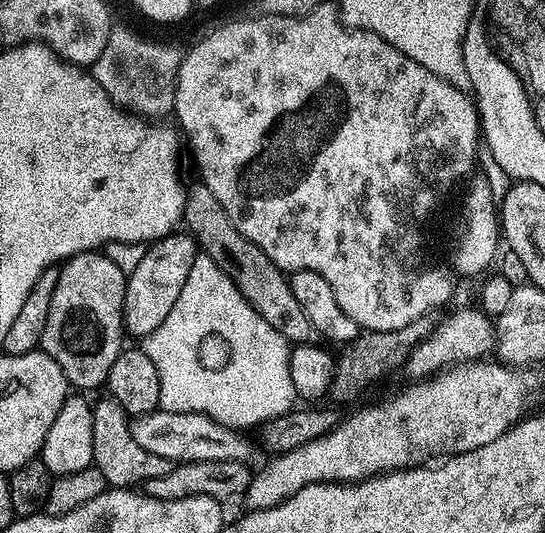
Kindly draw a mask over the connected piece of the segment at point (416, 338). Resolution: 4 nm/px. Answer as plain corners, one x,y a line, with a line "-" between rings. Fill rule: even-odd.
431,314
418,317
418,321
410,321
400,331
364,331
356,336
354,342
347,344
344,351
338,355
336,376
332,378
331,398
341,399
348,403
359,397
363,391
371,389
375,383
383,381
387,375
395,373
408,362
408,356
413,348
418,347
437,326
437,320
432,320

